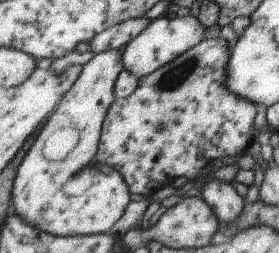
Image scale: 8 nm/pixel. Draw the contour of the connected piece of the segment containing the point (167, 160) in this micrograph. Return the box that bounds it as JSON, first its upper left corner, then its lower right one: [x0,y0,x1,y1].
[95,38,259,196]

